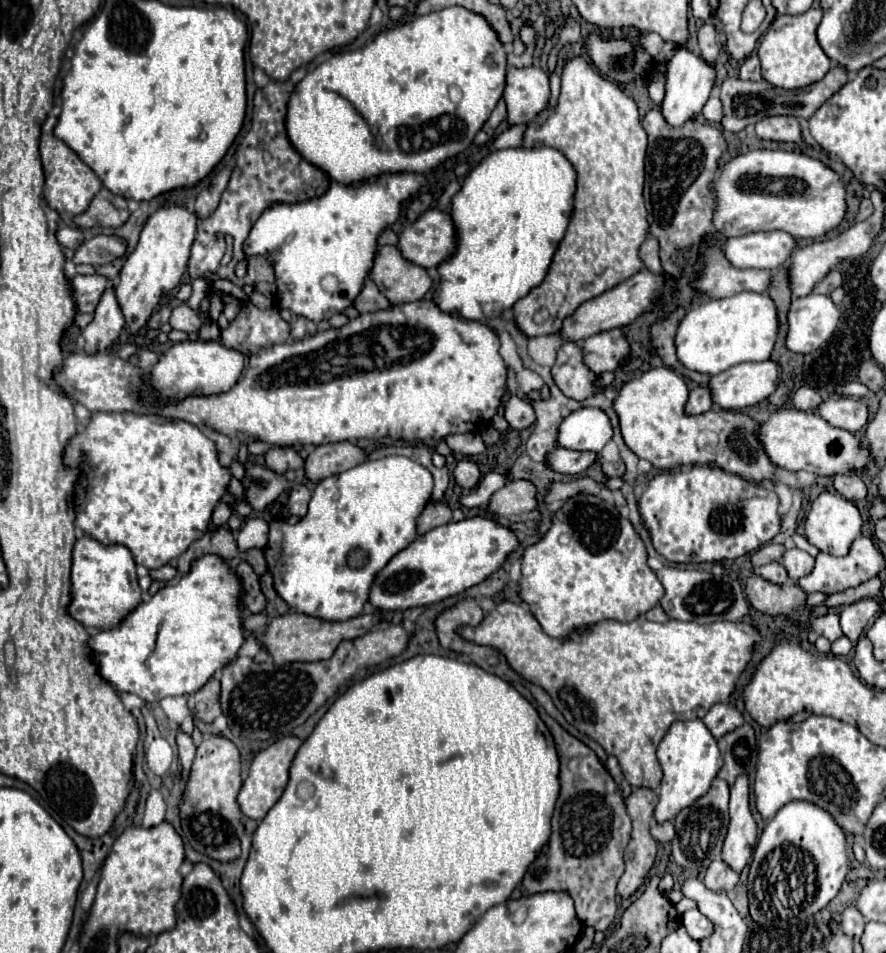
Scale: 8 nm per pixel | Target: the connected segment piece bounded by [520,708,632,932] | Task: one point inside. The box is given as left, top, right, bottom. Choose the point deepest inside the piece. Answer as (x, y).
(590, 828)

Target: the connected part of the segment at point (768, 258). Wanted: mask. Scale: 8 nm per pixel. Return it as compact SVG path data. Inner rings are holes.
M752 232L748 236L728 238L726 258L736 268L780 268L798 240L788 232Z

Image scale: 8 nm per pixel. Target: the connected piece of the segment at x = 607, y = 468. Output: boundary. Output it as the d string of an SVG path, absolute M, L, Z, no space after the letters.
M604 462L602 470L608 478L614 478L614 476L624 476L626 466L624 466L624 462Z

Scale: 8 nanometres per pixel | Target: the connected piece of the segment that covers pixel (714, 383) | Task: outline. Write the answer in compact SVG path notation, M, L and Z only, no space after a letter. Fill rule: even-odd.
M772 360L736 364L708 382L714 402L724 410L742 410L766 400L778 388L780 366Z

